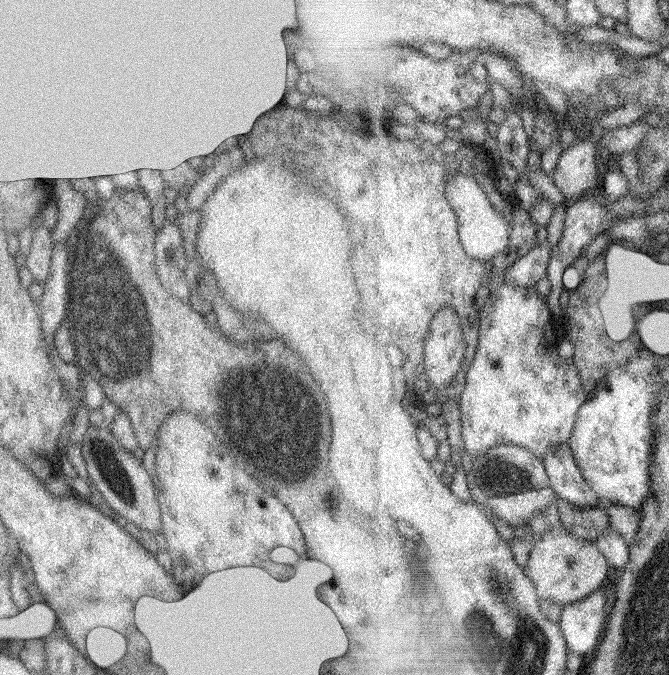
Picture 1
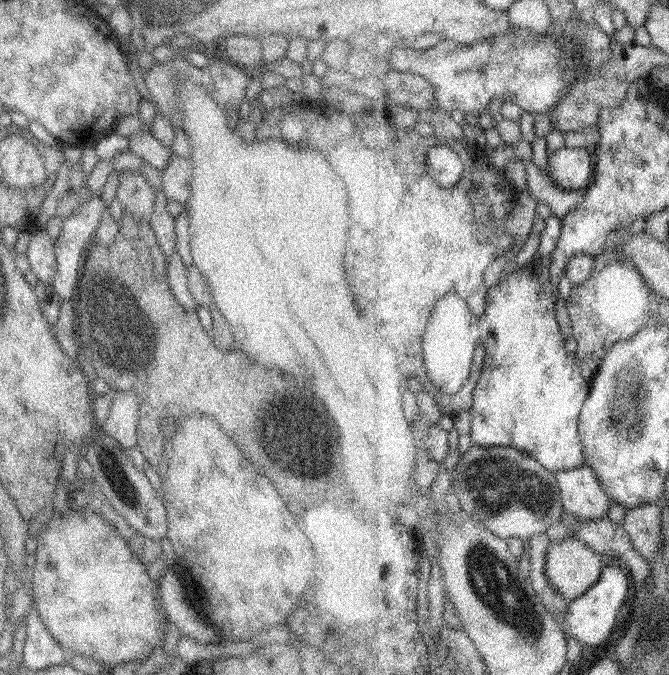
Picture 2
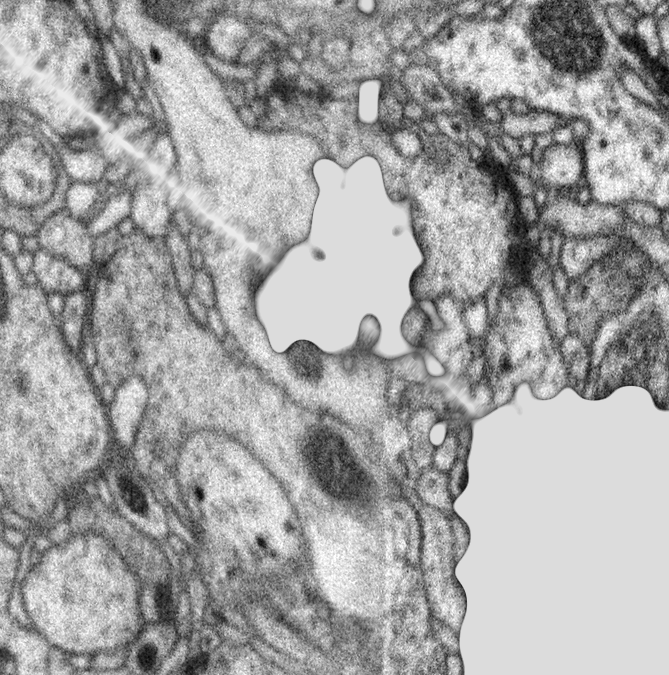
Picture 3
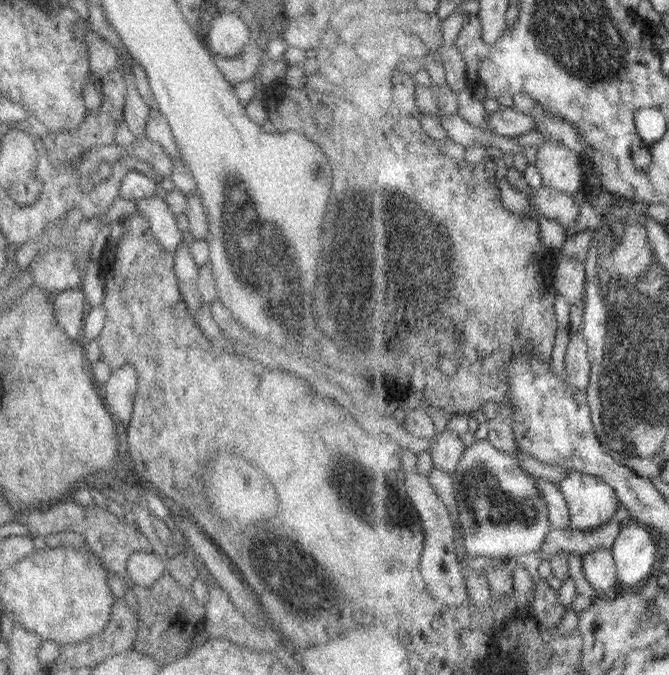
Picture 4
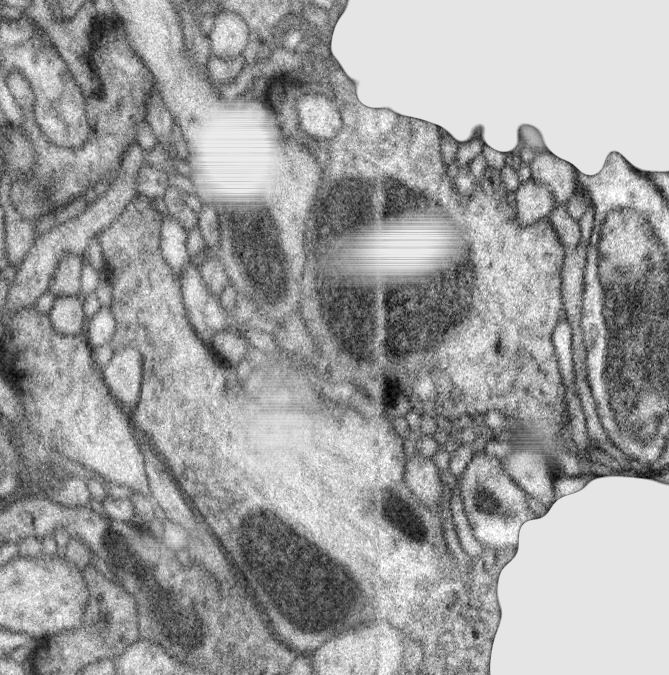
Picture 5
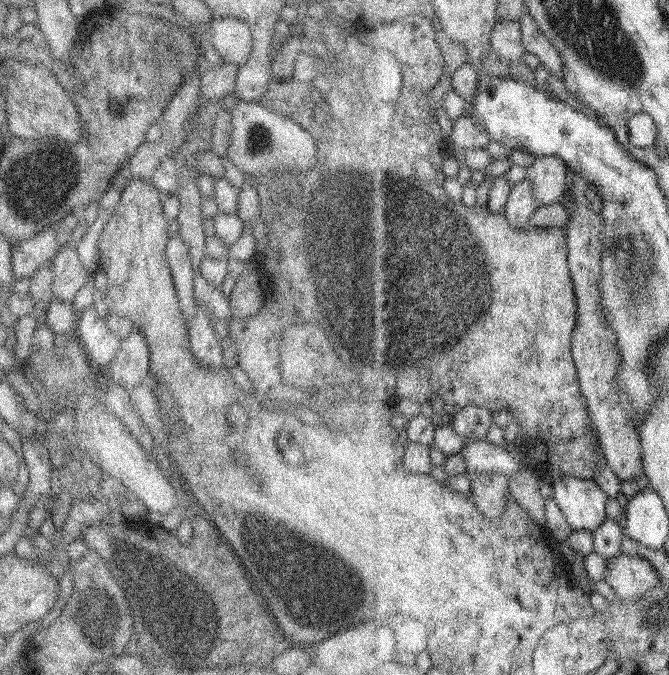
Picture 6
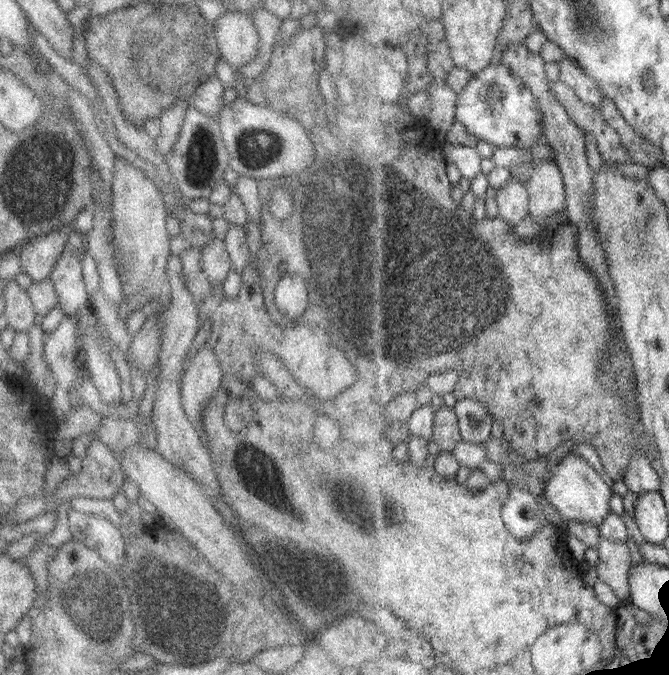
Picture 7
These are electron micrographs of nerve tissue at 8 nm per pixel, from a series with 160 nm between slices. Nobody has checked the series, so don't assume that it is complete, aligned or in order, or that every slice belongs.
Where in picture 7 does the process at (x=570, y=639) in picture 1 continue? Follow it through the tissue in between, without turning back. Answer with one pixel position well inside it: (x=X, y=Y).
(x=650, y=513)

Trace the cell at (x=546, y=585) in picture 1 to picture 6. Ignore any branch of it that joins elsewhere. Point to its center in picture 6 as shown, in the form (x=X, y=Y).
(x=633, y=578)

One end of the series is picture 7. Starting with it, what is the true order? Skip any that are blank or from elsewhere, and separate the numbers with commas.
7, 6, 5, 4, 3, 2, 1

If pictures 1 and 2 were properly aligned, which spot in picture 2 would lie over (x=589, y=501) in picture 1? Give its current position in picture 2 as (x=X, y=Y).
(x=589, y=501)

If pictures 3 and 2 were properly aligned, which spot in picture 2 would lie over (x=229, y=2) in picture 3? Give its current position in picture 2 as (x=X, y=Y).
(x=233, y=6)

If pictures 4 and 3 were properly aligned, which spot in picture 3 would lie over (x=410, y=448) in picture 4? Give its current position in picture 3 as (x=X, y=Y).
(x=414, y=452)

